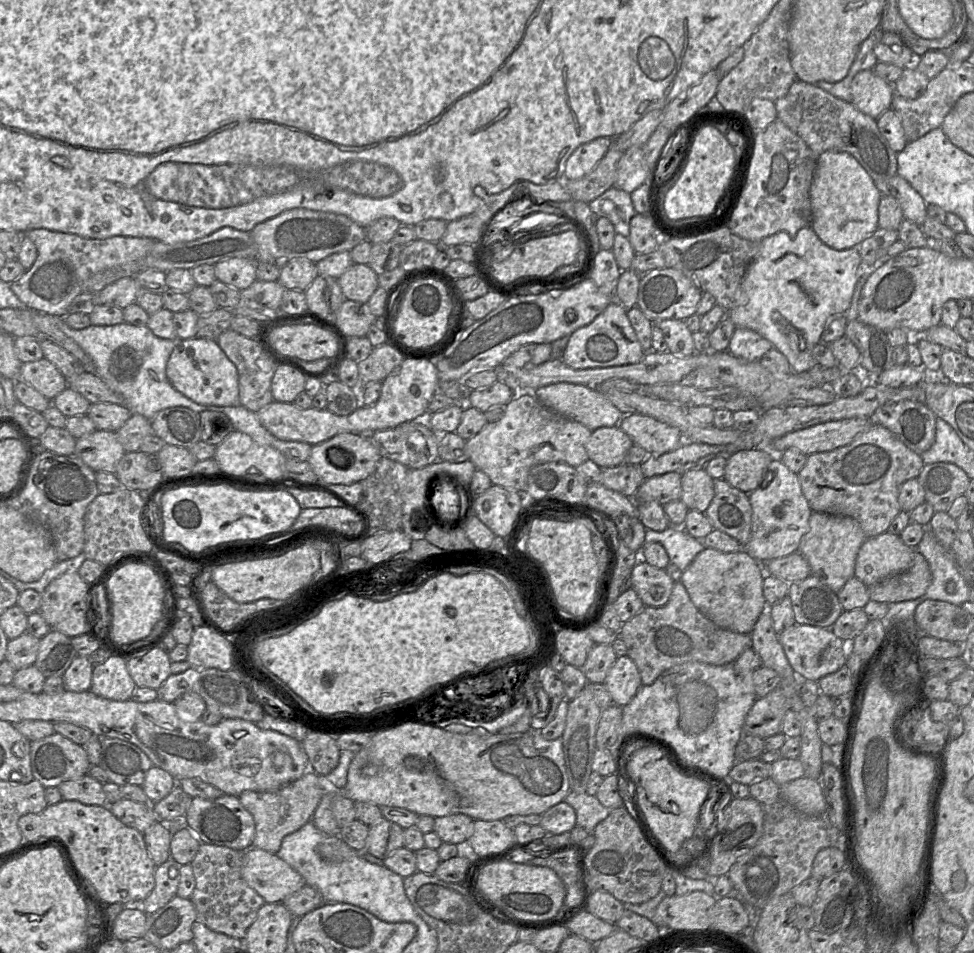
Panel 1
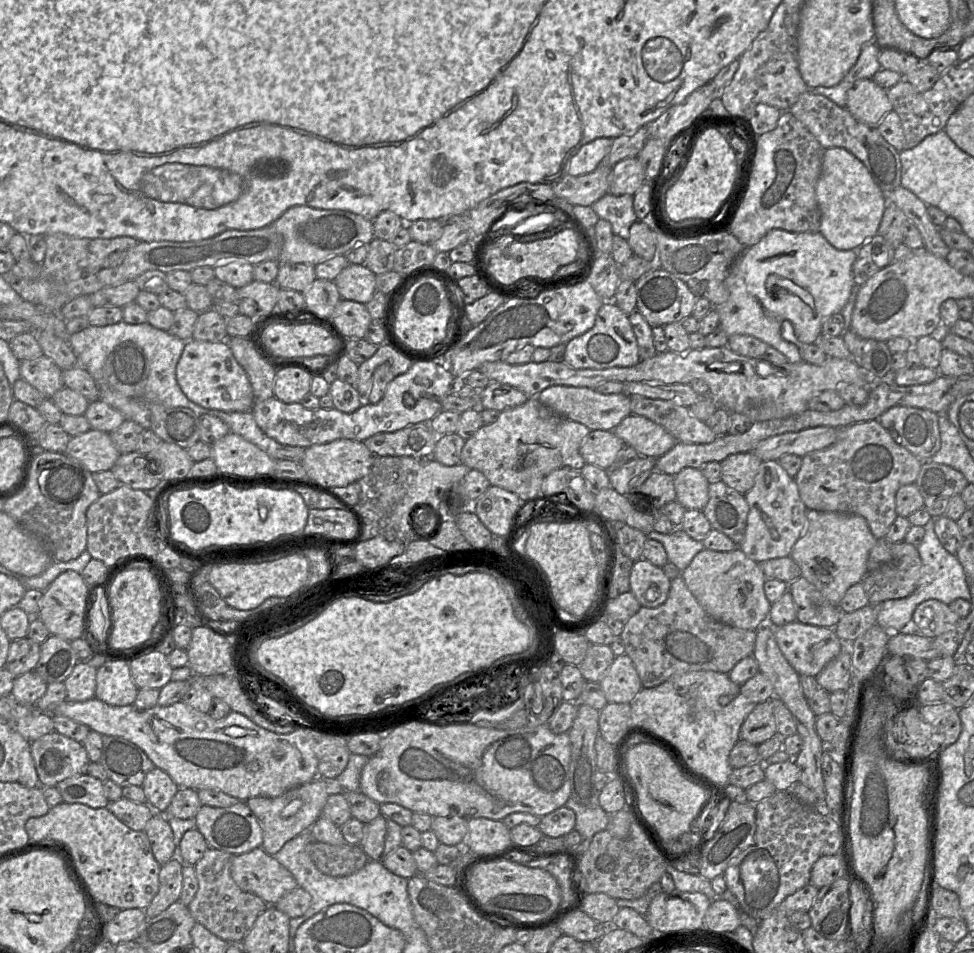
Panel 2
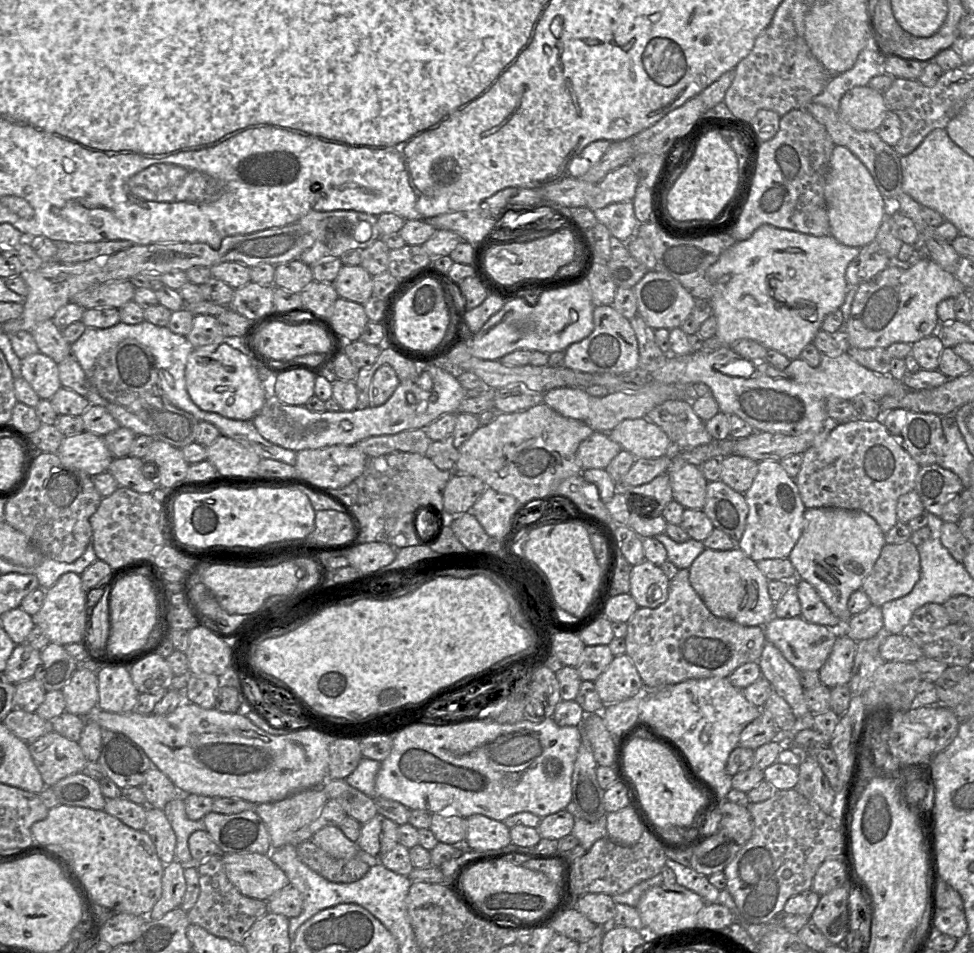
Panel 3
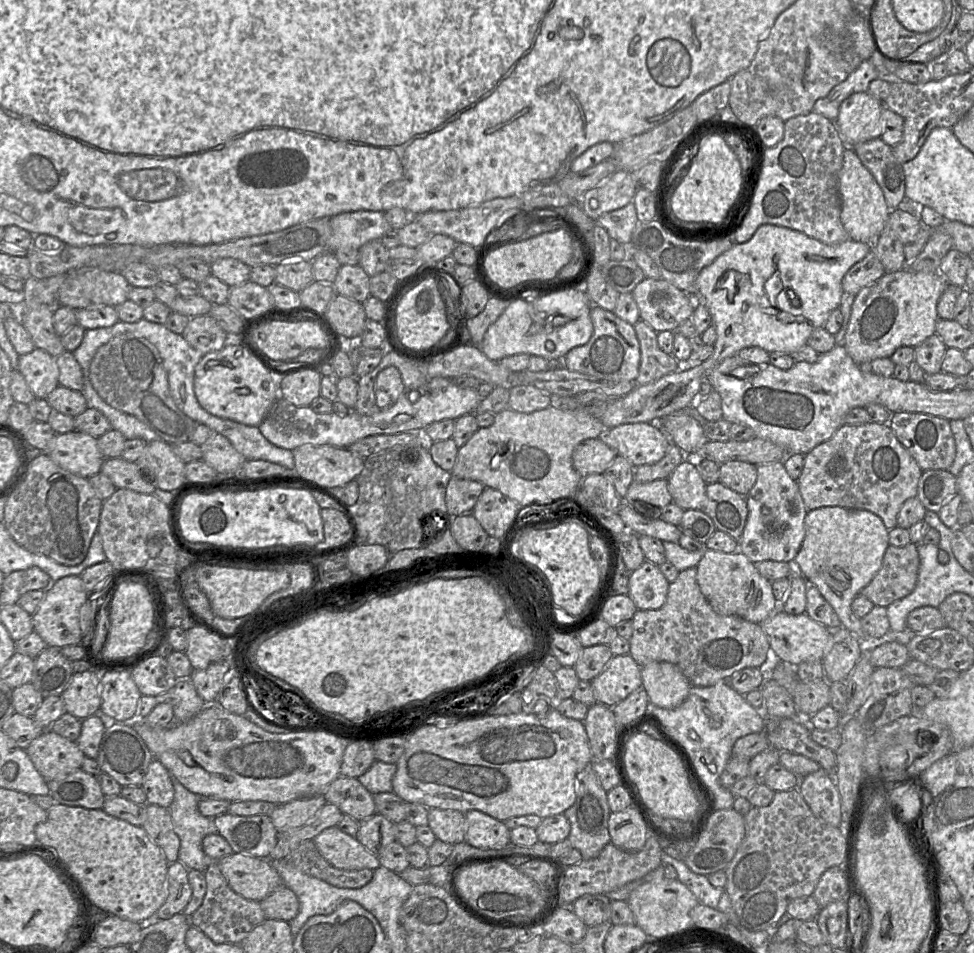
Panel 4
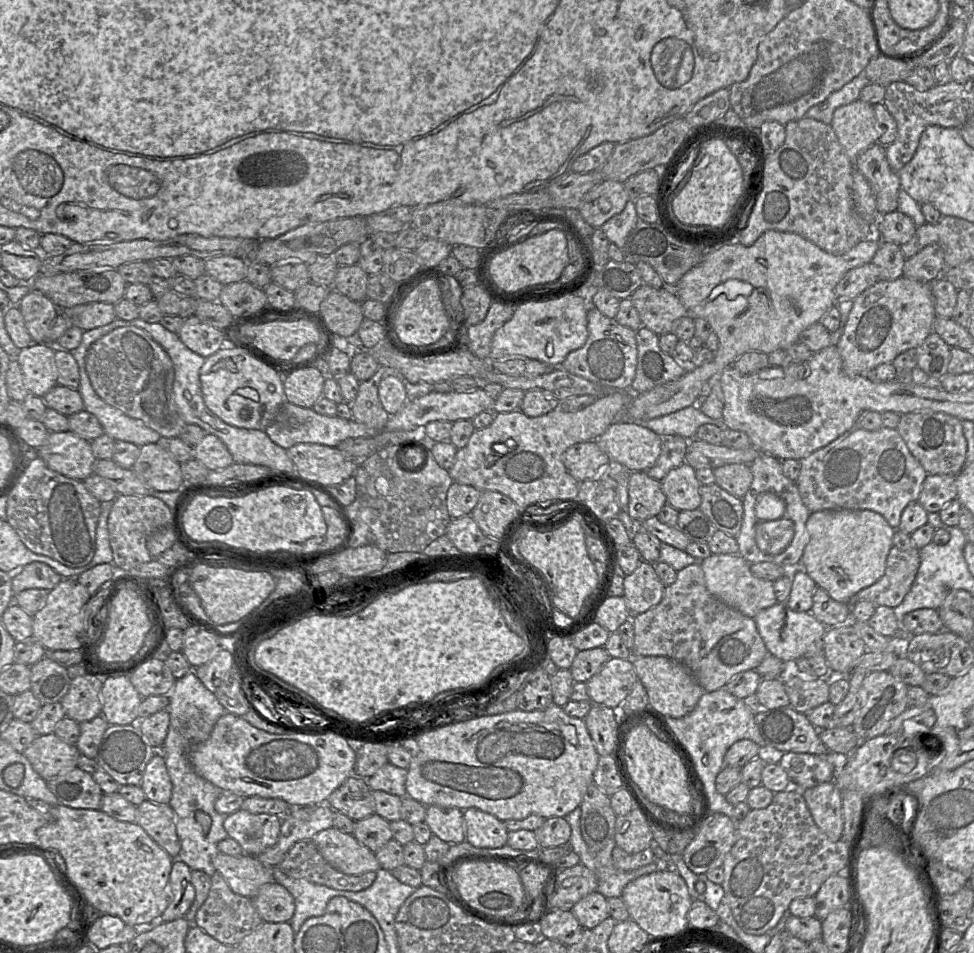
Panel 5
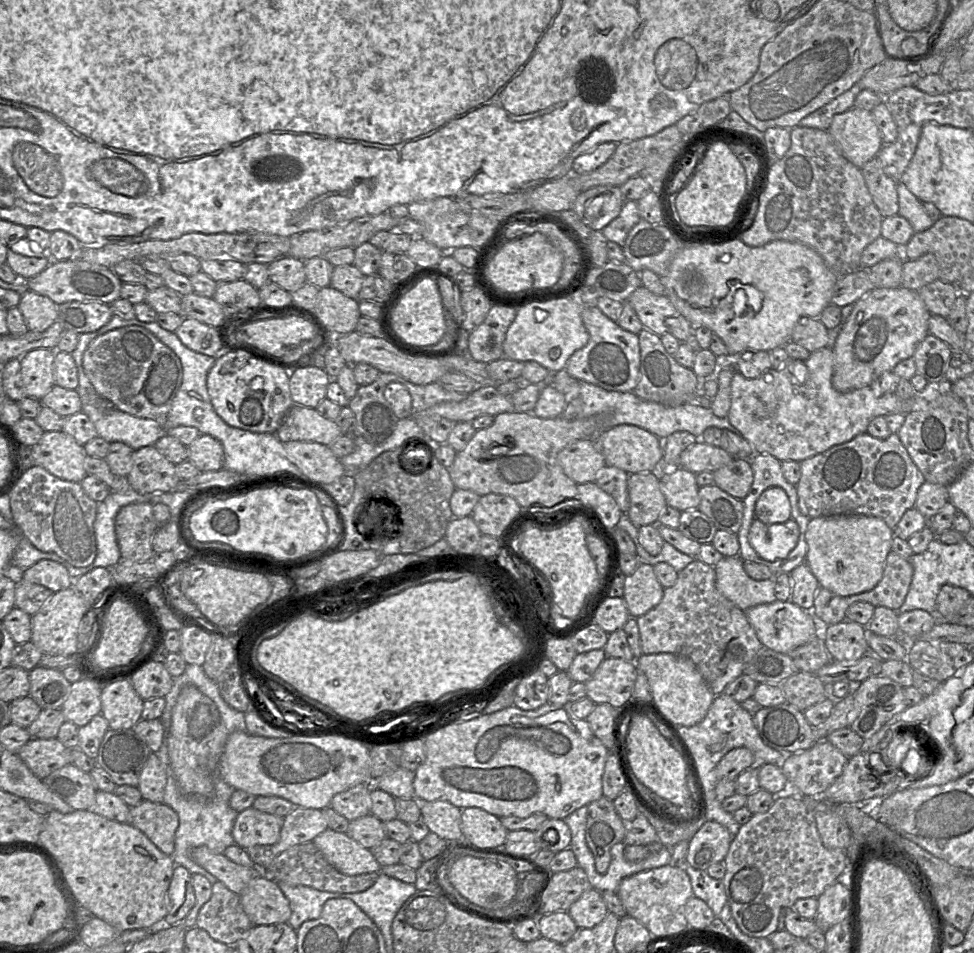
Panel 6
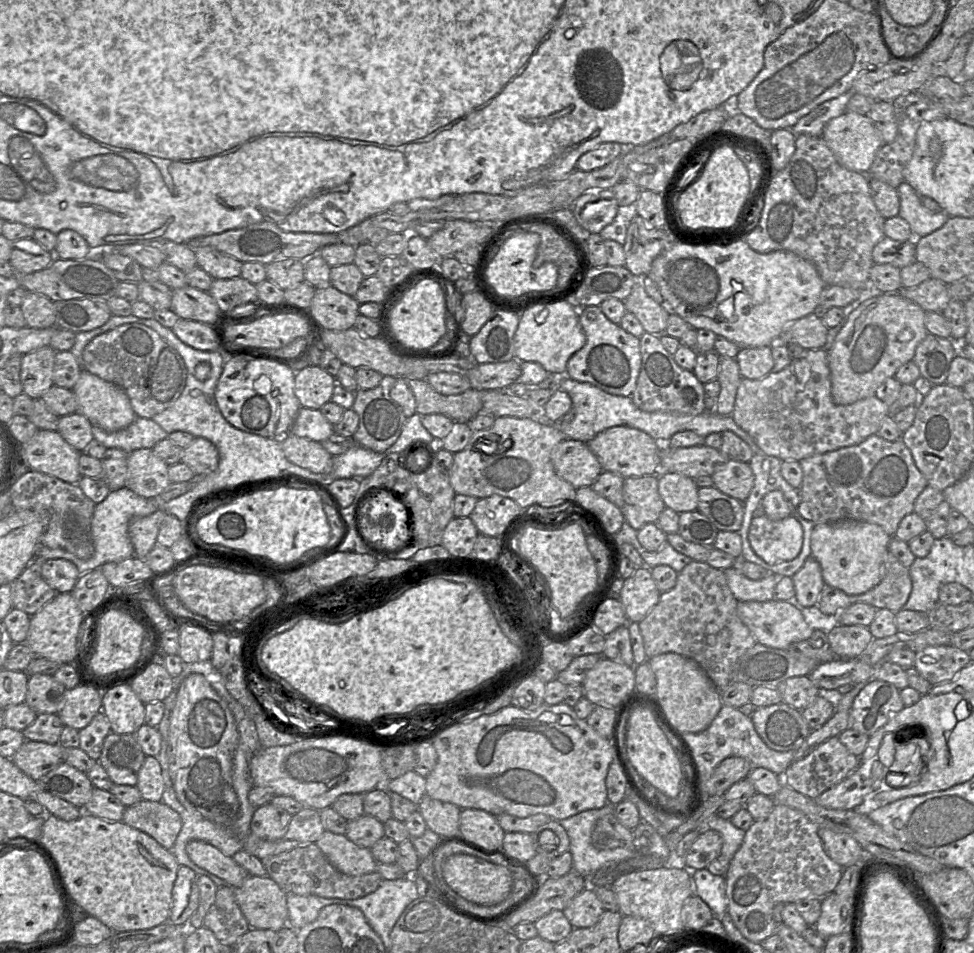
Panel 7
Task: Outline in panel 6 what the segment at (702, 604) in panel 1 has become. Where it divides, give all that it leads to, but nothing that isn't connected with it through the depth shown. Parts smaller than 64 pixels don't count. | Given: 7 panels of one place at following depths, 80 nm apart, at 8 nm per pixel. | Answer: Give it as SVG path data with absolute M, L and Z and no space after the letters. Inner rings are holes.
M739 556L723 557L714 567L716 588L743 611L777 600L775 579L754 580L744 570Z

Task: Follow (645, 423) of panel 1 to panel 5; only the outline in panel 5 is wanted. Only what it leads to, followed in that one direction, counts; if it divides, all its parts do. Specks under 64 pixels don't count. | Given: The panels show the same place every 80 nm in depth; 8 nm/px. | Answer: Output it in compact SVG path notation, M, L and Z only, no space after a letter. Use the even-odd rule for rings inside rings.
M622 420L611 424L596 441L610 461L625 466L629 471L646 471L658 460L664 438L652 430Z

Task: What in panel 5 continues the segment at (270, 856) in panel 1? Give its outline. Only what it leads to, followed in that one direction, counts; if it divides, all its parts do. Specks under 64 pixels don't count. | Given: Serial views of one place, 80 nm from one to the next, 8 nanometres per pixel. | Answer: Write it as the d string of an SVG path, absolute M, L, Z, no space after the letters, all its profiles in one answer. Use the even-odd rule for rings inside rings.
M219 852L214 858L214 867L230 889L241 896L252 898L262 885L273 881L271 867L245 853L232 856Z

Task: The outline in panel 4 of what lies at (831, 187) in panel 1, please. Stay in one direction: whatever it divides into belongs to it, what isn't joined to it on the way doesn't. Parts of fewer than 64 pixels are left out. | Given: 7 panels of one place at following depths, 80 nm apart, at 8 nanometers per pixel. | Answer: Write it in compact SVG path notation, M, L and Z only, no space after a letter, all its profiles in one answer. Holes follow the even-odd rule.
M846 146L843 153L843 164L838 173L838 193L841 200L840 219L849 239L873 244L887 228L890 209L876 180L861 163L852 147Z

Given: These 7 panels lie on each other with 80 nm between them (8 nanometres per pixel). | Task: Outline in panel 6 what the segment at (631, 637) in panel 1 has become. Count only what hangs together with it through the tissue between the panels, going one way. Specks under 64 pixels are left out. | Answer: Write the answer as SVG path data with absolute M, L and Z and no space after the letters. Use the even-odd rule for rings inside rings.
M697 559L678 572L676 583L664 589L660 603L636 620L643 654L672 653L689 658L715 696L722 694L730 682L743 674L747 664L763 647L745 612L717 590L714 567Z

